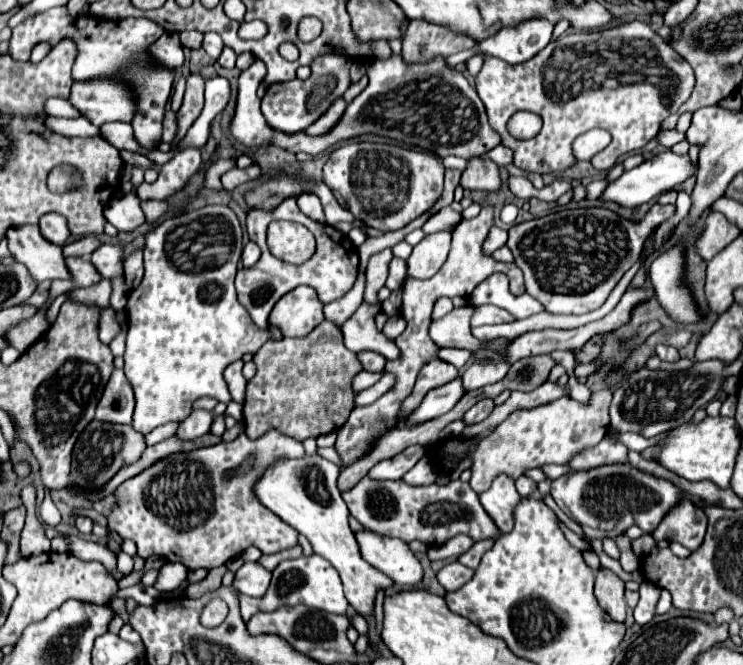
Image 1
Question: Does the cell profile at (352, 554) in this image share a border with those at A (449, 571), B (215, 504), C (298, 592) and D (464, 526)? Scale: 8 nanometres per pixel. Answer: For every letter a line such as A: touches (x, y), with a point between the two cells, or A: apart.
A: apart
B: touches (264, 504)
C: touches (338, 575)
D: touches (345, 503)

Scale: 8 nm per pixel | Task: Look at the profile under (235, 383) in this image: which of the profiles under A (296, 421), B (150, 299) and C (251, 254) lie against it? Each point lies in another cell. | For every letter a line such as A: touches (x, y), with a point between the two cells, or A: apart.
A: touches (245, 392)
B: touches (224, 378)
C: apart

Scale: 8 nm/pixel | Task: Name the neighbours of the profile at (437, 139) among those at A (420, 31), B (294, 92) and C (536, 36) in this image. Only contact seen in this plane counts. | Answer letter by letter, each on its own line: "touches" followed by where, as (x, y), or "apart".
A: touches (421, 62)
B: touches (271, 125)
C: touches (449, 65)

